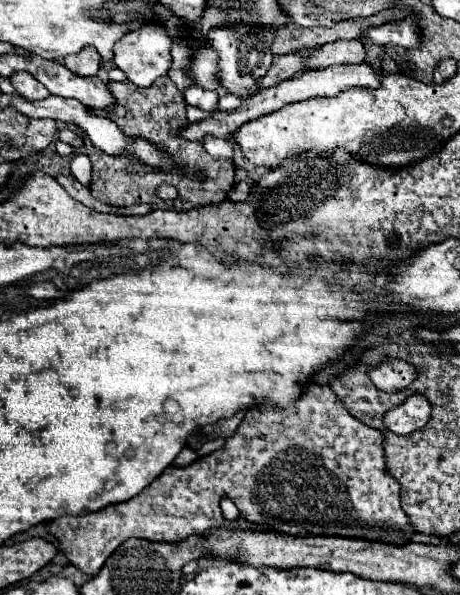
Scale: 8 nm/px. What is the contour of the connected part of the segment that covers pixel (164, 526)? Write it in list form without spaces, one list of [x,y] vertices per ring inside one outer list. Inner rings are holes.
[[[312,383],[300,401],[288,411],[278,411],[276,407],[248,411],[236,433],[226,439],[222,449],[206,457],[198,457],[188,467],[168,467],[134,499],[108,505],[98,513],[86,513],[80,517],[64,515],[48,521],[46,529],[58,539],[60,551],[68,557],[68,561],[86,575],[96,575],[112,551],[130,537],[178,543],[194,533],[219,529],[224,522],[218,507],[222,497],[232,499],[246,521],[266,525],[284,535],[328,535],[404,545],[412,541],[416,531],[400,507],[400,483],[386,469],[382,443],[382,431],[366,427],[354,419],[330,387]]]

